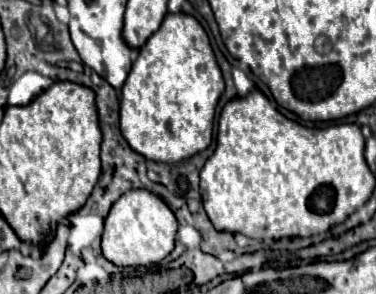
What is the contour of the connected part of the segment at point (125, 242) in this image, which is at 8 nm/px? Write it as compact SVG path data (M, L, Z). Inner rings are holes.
M130 190L122 194L110 208L104 224L102 254L116 266L152 266L174 250L174 238L178 230L176 216L162 202L162 198L148 194L148 190Z

